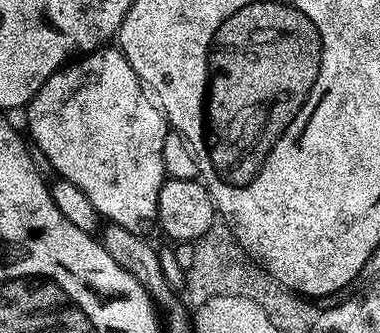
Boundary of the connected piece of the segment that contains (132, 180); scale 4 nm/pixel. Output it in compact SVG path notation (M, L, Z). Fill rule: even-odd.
M100 48L92 50L89 54L84 54L78 60L72 61L70 64L56 70L53 76L49 76L49 80L45 80L45 84L41 84L41 88L35 95L31 97L31 101L25 107L27 113L27 130L31 133L31 138L35 141L34 149L47 157L47 162L53 169L59 173L58 177L66 182L68 187L79 191L80 195L112 226L120 226L127 228L129 232L150 235L150 230L156 229L159 221L159 213L157 212L157 200L159 193L165 181L163 173L163 141L169 133L169 125L163 112L158 105L145 93L145 87L140 82L138 76L133 72L133 68L129 64L129 60L125 60L123 51L118 48Z

